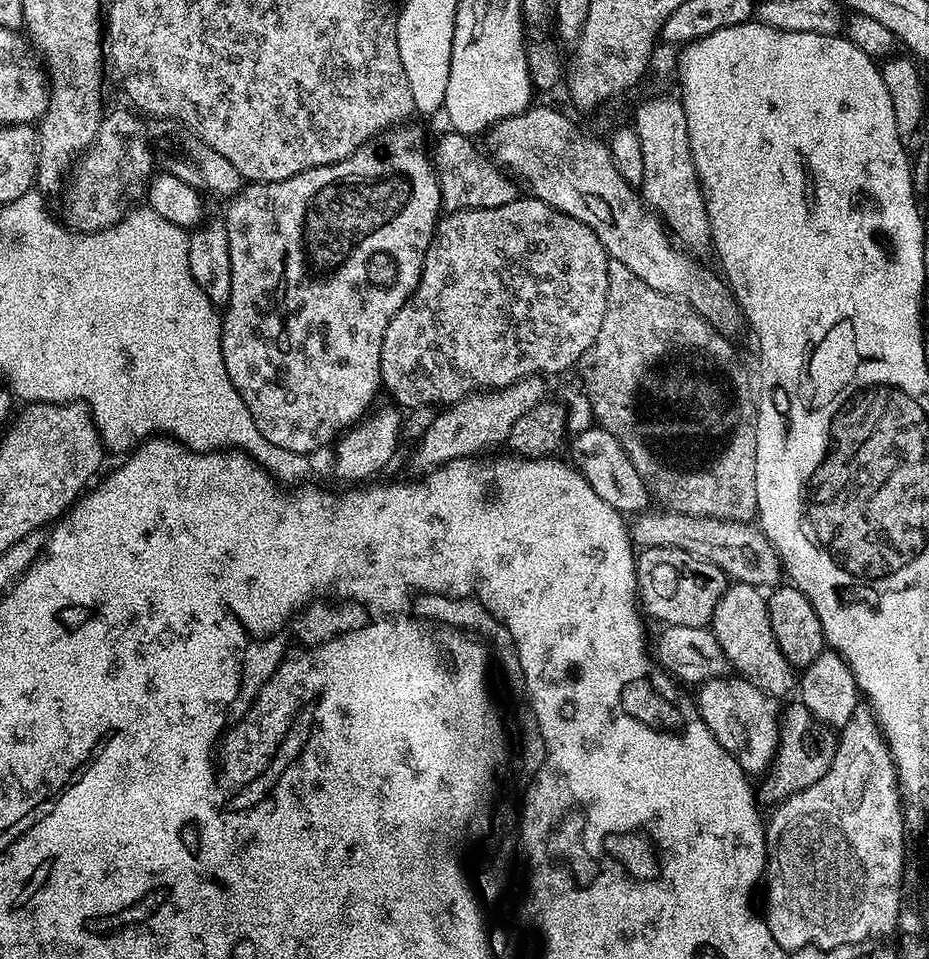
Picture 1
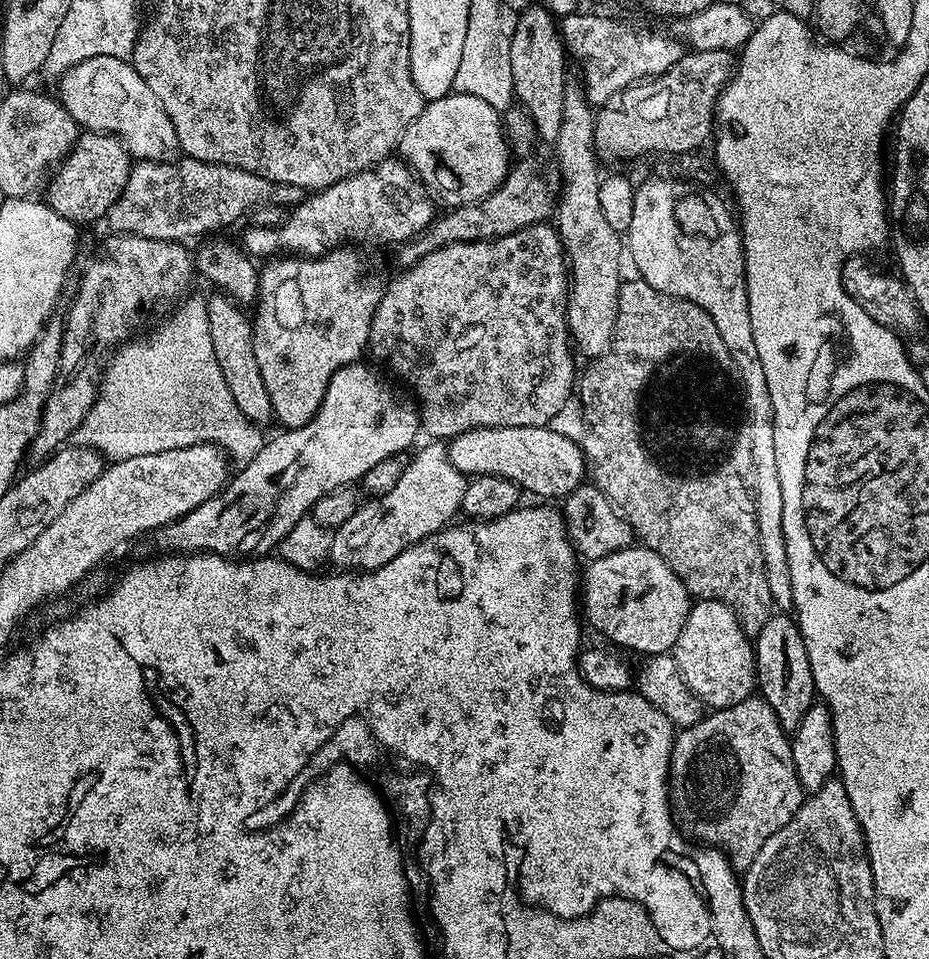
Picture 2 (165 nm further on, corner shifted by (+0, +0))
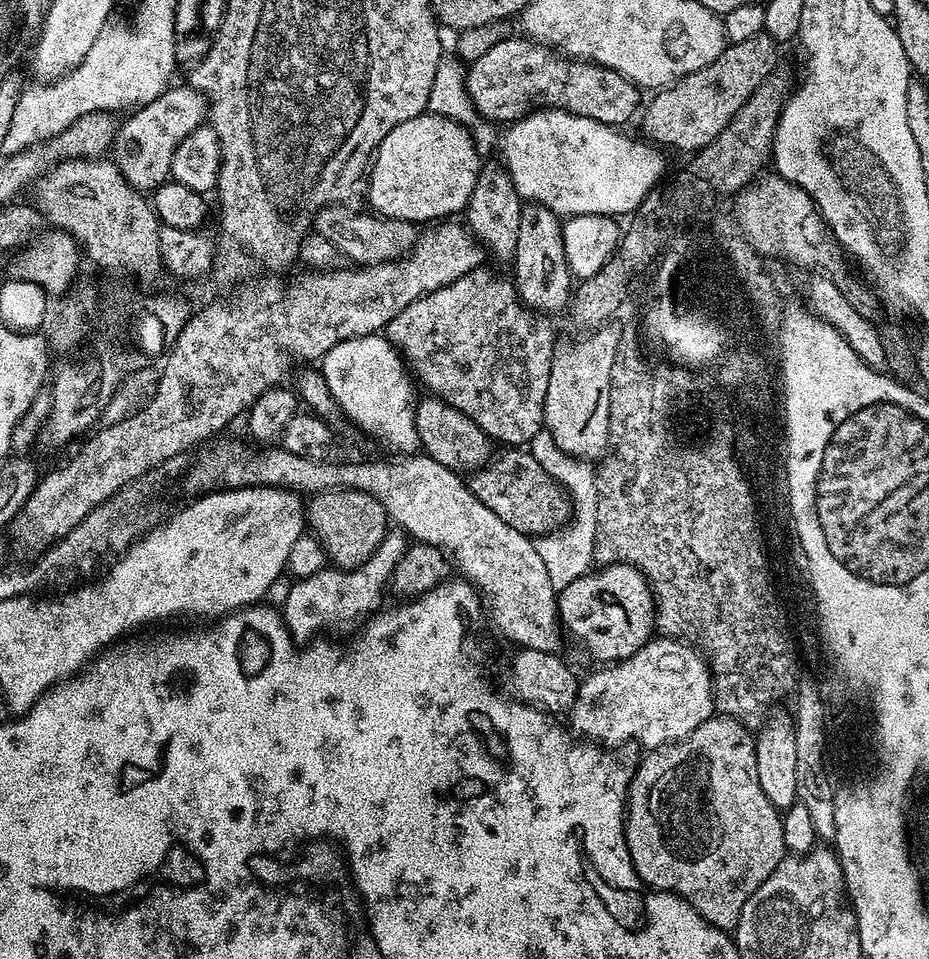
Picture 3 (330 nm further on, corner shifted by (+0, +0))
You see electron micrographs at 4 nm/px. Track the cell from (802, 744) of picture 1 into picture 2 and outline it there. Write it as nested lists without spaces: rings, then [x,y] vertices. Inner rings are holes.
[[[753,694],[729,708],[709,711],[704,719],[699,720],[694,726],[679,729],[672,742],[672,761],[668,764],[668,798],[674,802],[674,819],[685,836],[720,849],[732,863],[733,869],[747,870],[754,862],[758,850],[762,850],[762,846],[770,838],[770,834],[778,834],[778,830],[782,830],[782,826],[786,826],[786,822],[790,822],[794,814],[798,814],[806,799],[805,788],[800,784],[798,770],[795,769],[792,741],[789,733],[785,732],[784,727],[778,722],[778,714],[772,709],[770,702],[766,702],[759,694]]]

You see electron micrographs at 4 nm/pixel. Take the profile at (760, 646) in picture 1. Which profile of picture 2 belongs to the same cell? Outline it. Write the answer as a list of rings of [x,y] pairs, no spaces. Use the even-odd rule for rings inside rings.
[[[696,600],[674,647],[676,664],[694,695],[700,697],[709,709],[729,708],[753,695],[756,683],[756,653],[754,644],[739,622],[735,611],[717,600]]]

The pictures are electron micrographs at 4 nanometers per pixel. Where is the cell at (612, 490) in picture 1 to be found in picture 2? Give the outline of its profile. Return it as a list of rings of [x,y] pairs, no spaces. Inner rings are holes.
[[[549,426],[472,428],[452,437],[446,447],[450,462],[465,476],[501,476],[503,480],[512,480],[525,493],[533,492],[536,496],[564,498],[585,483],[585,449],[577,441],[555,433]]]

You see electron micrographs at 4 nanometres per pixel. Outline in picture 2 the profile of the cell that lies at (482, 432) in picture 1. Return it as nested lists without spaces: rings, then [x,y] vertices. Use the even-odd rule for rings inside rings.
[[[428,442],[420,453],[411,457],[402,478],[392,490],[367,499],[366,503],[363,501],[342,526],[333,529],[331,563],[334,562],[339,569],[351,571],[381,568],[411,544],[449,527],[460,512],[468,481],[469,477],[450,462],[443,443]]]

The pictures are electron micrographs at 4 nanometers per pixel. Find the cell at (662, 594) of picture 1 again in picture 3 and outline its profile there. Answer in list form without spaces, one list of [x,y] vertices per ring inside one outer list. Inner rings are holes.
[[[619,562],[589,570],[582,578],[562,588],[557,600],[565,631],[584,644],[600,662],[628,659],[648,643],[656,630],[656,604],[651,584],[633,564]]]

